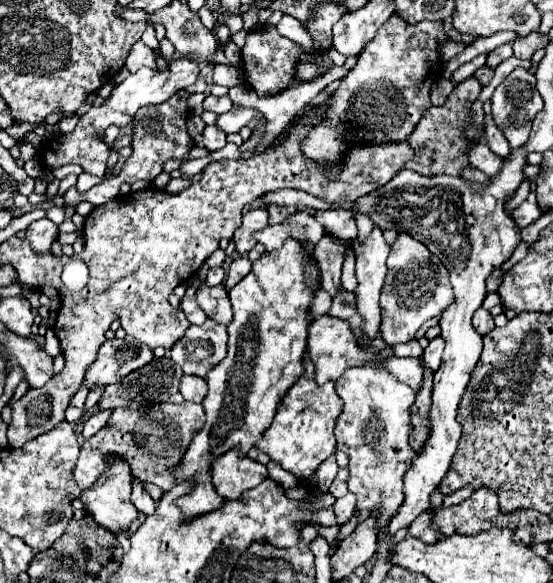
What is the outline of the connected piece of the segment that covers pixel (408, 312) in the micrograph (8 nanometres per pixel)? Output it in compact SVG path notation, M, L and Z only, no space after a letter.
M399 233L387 257L387 277L381 289L381 339L389 345L411 341L417 329L437 317L453 303L453 289L449 285L449 271L431 257L431 251L407 233Z

